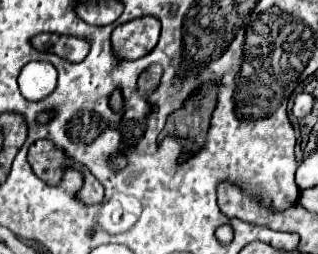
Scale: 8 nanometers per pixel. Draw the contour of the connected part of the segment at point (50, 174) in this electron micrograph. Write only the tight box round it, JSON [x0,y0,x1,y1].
[27,141,63,185]

